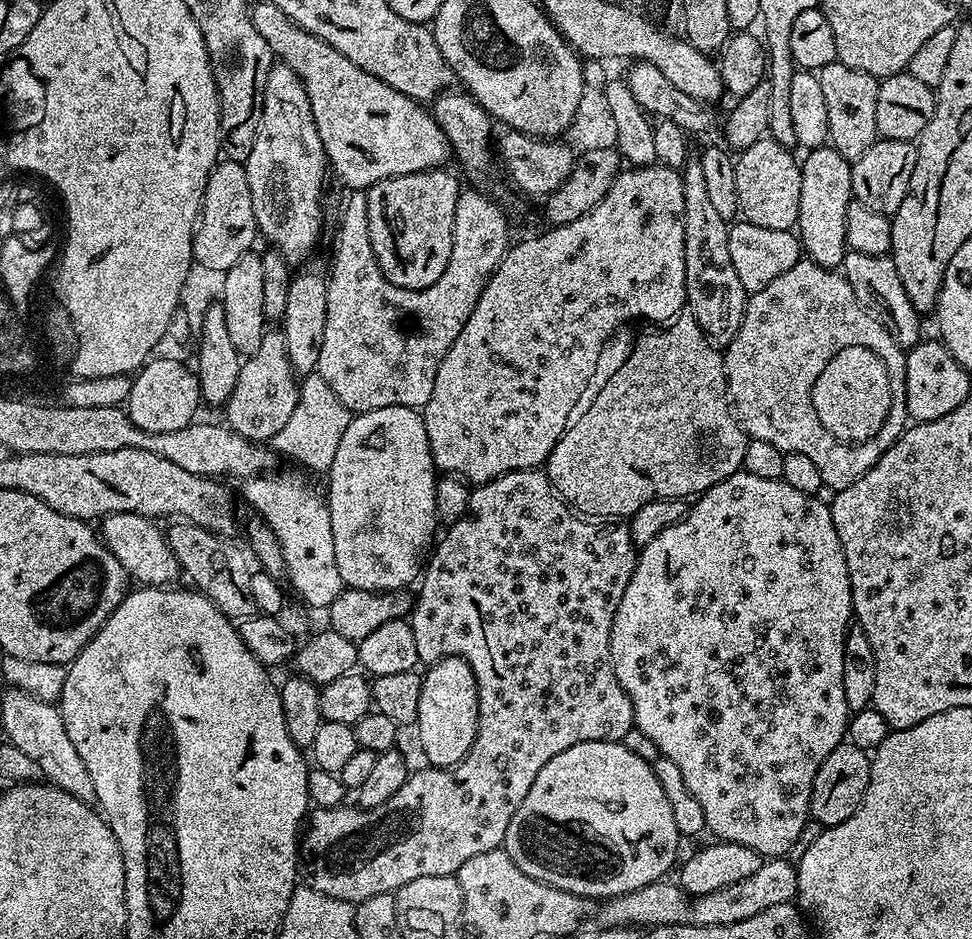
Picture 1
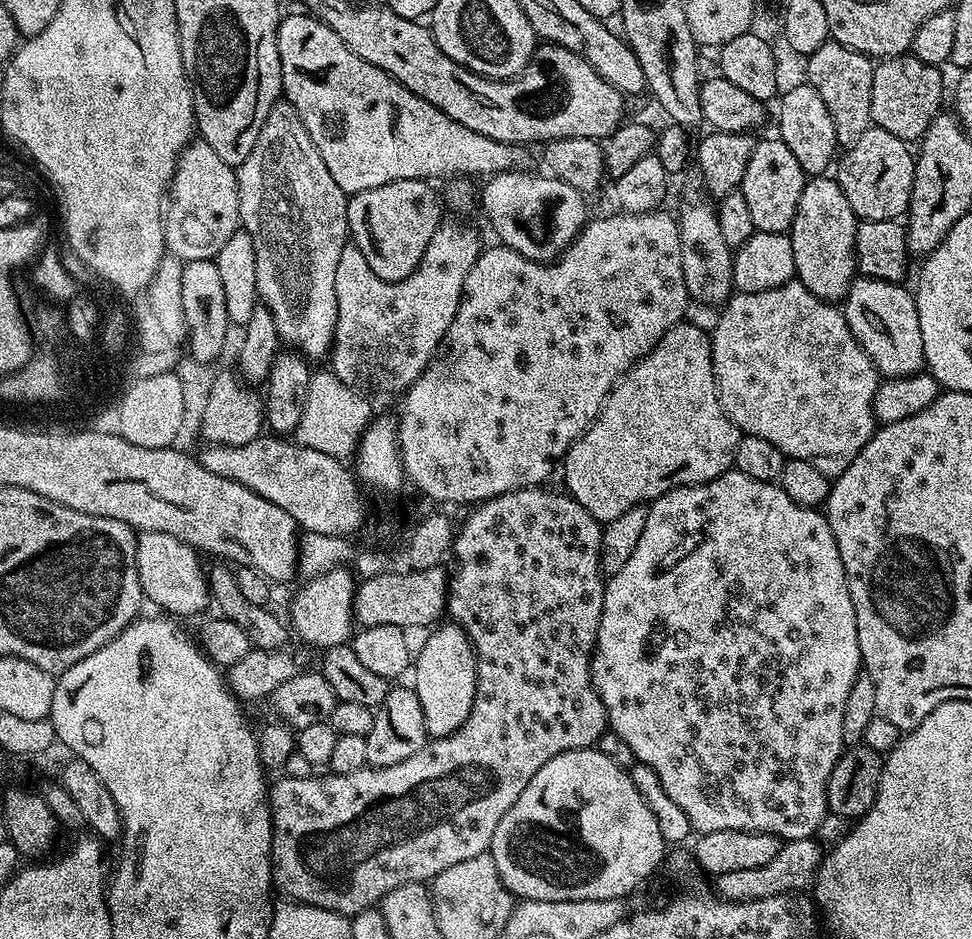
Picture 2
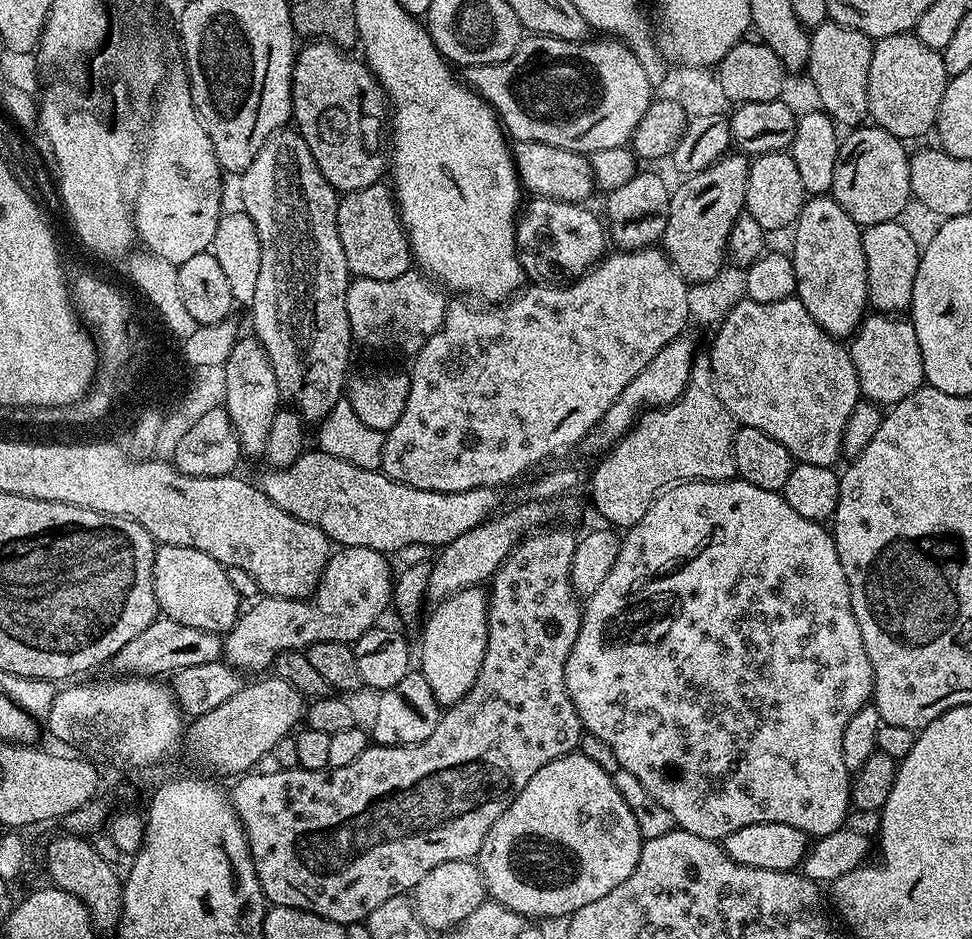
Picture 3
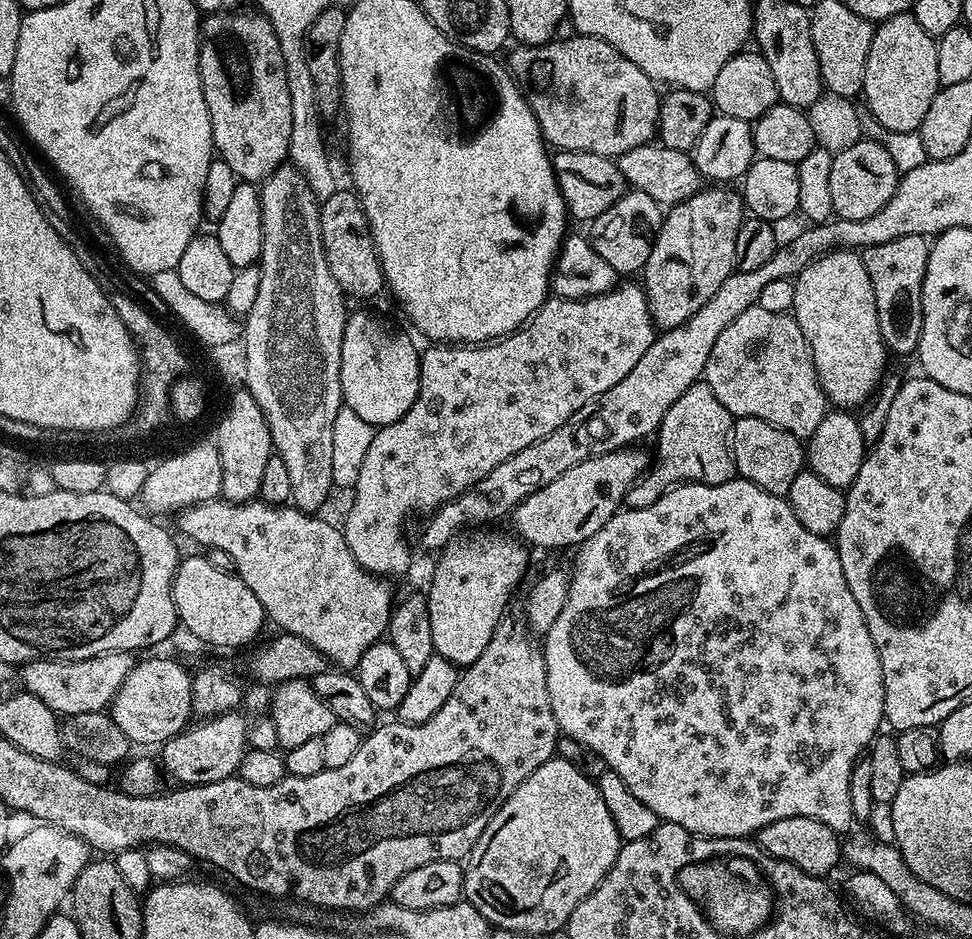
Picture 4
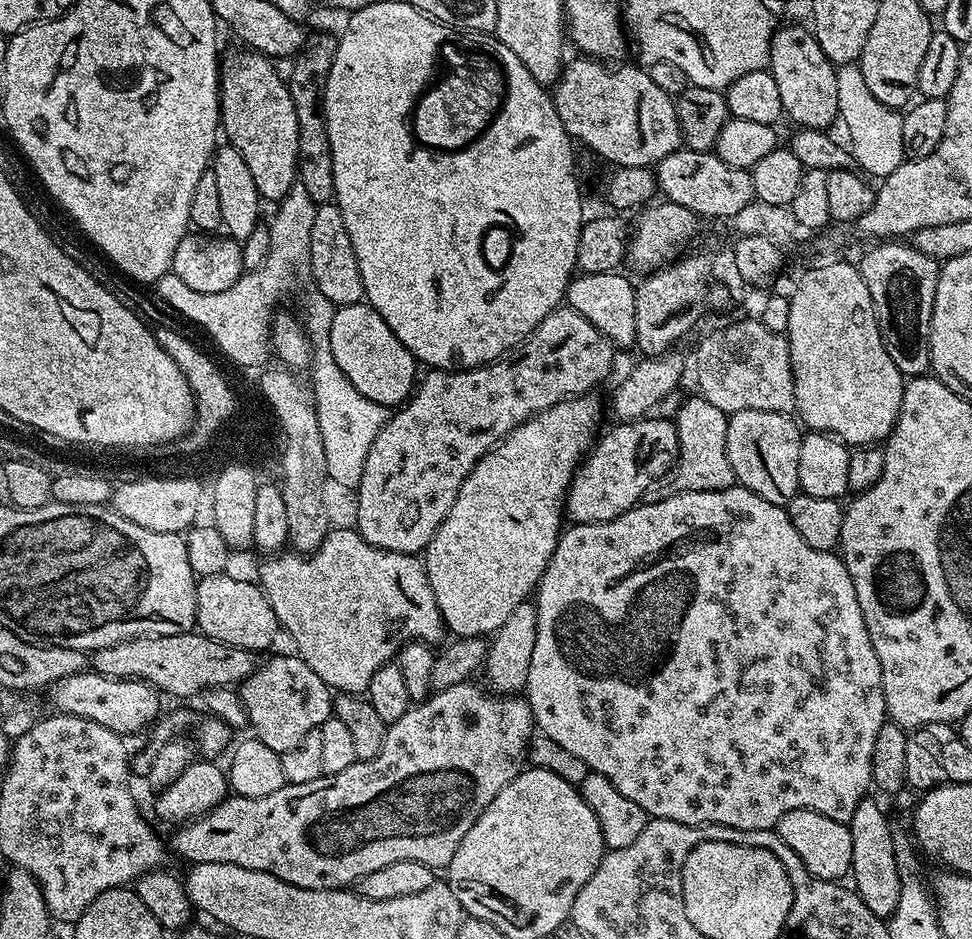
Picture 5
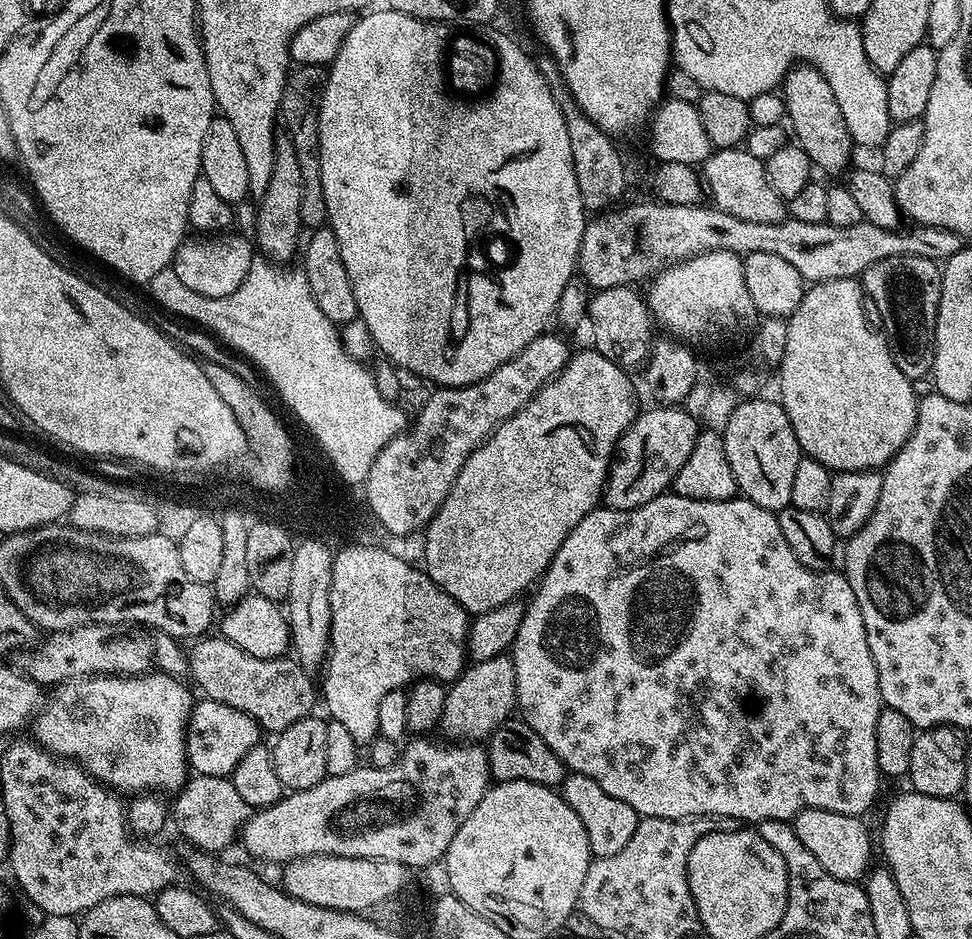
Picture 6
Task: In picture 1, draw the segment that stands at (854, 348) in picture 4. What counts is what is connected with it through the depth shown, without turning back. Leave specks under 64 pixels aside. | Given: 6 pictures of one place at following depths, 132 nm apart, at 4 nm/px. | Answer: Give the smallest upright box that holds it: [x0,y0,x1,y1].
[796,146,854,269]

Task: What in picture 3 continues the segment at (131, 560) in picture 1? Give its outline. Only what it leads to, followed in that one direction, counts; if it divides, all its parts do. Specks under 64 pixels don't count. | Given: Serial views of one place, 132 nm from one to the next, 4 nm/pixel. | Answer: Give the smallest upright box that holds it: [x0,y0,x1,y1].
[152,544,242,634]

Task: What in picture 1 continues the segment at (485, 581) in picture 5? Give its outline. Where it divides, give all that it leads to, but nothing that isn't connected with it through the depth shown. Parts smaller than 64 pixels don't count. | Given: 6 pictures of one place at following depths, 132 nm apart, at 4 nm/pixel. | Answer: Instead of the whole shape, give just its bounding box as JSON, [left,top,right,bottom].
[414,654,480,768]

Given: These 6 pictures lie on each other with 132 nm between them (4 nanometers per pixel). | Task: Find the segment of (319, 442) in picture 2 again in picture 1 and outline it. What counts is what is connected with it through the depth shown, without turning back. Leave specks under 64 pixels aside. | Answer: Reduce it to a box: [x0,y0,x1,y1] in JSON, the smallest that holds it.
[270,372,353,474]

